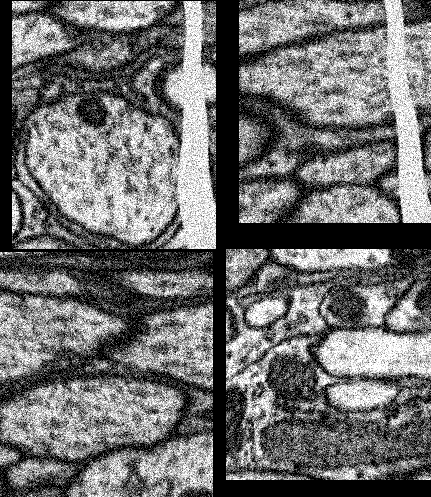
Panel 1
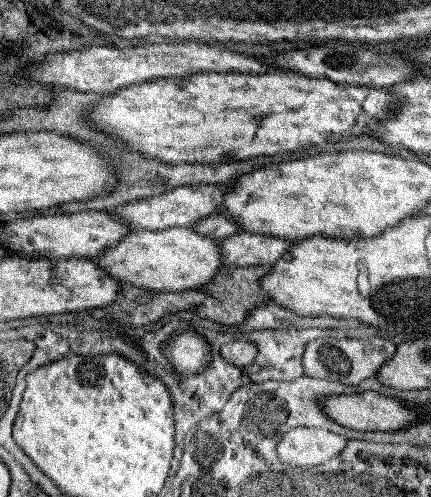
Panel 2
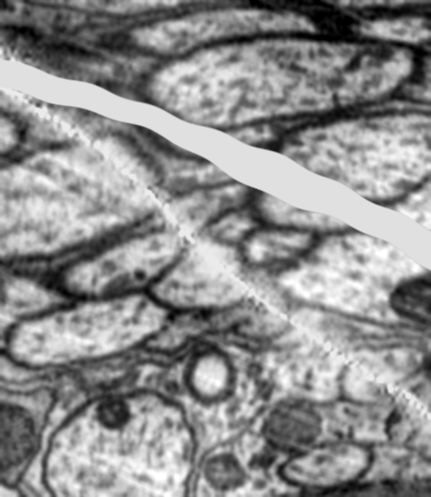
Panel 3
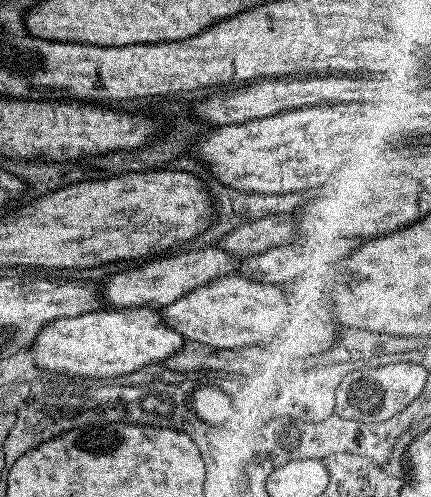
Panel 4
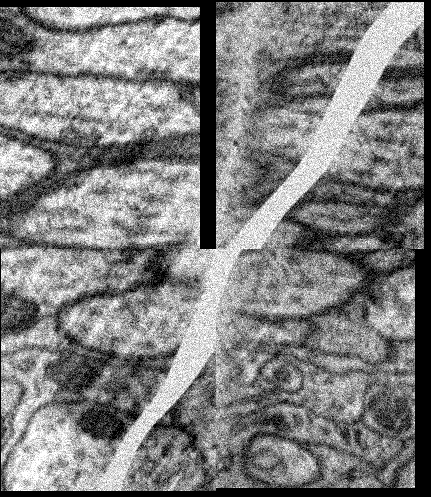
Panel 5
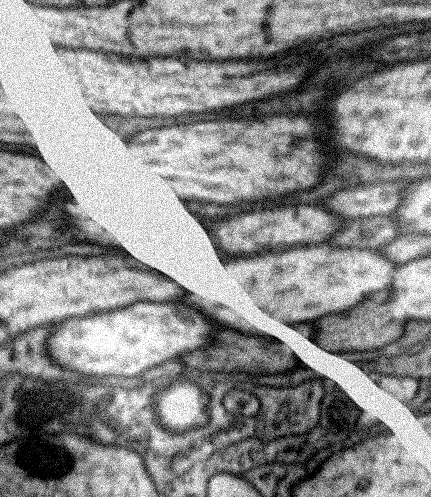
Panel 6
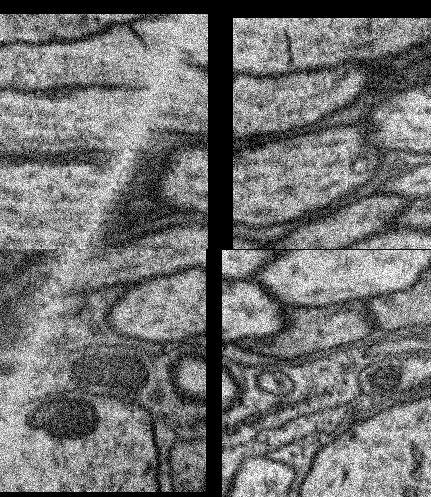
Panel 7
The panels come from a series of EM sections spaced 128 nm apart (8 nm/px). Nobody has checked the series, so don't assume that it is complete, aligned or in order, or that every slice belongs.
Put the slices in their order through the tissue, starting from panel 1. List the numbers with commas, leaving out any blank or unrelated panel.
1, 2, 3, 4, 5, 6, 7

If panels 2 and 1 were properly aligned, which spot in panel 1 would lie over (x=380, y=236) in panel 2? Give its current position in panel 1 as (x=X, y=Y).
(x=176, y=452)

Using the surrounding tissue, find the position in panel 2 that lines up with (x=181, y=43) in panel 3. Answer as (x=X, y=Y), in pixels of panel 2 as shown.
(x=180, y=71)

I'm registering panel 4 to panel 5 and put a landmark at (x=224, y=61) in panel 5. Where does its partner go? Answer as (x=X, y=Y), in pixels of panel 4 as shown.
(x=201, y=72)

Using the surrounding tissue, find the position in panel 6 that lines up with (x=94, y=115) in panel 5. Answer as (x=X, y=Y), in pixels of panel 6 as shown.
(x=99, y=91)

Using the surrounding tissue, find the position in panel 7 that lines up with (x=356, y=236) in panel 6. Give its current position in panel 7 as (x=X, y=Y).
(x=380, y=232)

